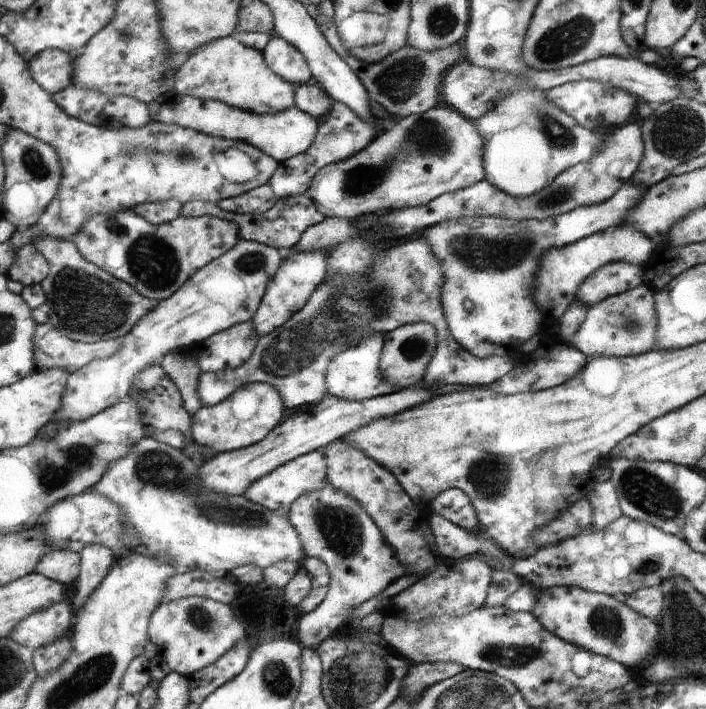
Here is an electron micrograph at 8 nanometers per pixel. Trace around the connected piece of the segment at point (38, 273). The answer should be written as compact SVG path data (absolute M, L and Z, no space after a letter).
M33 243L19 250L16 261L7 276L25 286L32 286L32 284L42 283L49 270L50 264Z

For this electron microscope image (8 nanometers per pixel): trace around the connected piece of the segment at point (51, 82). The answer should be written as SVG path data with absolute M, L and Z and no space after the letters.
M44 50L29 63L32 79L54 96L71 85L73 58L67 53L58 50Z

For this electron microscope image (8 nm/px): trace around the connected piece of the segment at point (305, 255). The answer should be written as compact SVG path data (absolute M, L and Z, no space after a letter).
M325 250L299 251L287 258L267 286L258 313L251 321L255 324L259 337L267 336L280 329L286 322L291 321L295 314L299 313L309 302L311 295L327 278L326 262L327 251Z

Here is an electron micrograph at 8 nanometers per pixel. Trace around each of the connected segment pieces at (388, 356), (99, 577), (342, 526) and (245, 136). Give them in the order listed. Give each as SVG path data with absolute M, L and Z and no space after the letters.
M411 323L392 330L391 334L386 333L386 344L383 346L379 363L383 378L397 389L411 388L420 384L425 371L432 365L435 347L438 345L435 335L435 328L427 323Z
M89 543L80 550L80 569L78 582L76 582L76 596L72 603L74 610L80 609L88 596L100 585L110 573L114 556L110 547L102 543Z
M328 482L321 490L300 498L291 507L287 520L299 534L306 558L315 557L331 574L327 597L318 608L302 617L298 629L299 644L316 650L346 622L350 612L362 602L378 596L390 582L408 574L396 558L390 558L390 546L380 536L378 524L358 502Z
M174 90L162 94L147 106L152 121L177 125L214 137L232 138L232 141L253 145L280 163L307 153L314 144L320 122L294 105L278 113L259 114L254 111L239 110L213 99L198 99L194 95L180 96Z

